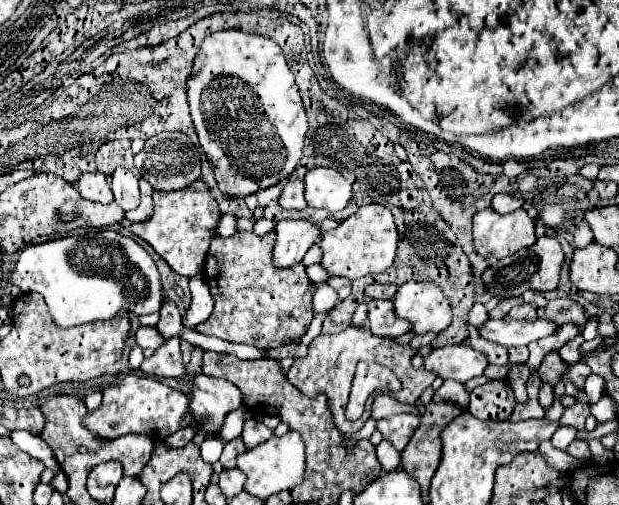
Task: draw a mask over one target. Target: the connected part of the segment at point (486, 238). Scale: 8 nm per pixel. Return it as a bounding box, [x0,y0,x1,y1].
[473,209,535,259]

